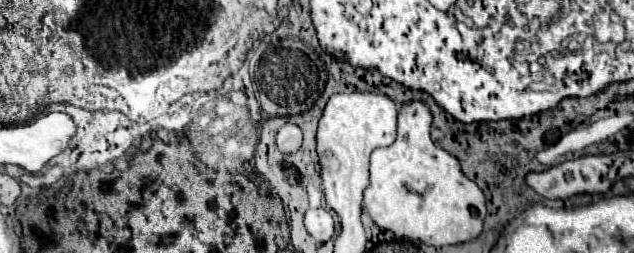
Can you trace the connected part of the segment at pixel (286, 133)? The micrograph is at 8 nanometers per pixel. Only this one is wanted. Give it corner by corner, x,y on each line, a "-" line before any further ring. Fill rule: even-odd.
284,124
278,130
276,144
278,144
280,152
284,152
284,154
298,152
300,150
300,144
302,144
302,130
296,124

